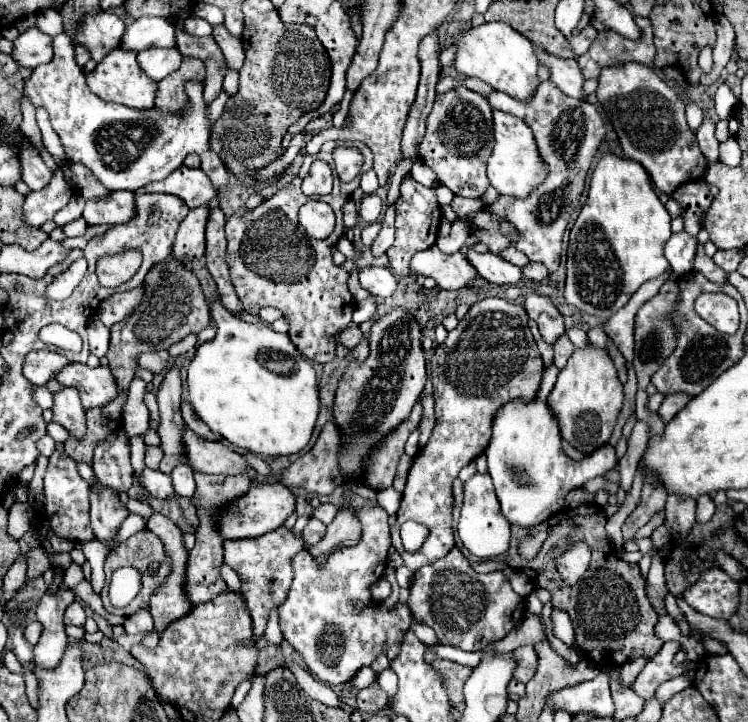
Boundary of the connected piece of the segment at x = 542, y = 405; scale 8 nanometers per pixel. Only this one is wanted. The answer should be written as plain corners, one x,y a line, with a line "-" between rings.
512,402
502,406
494,418
492,440
486,448
488,474
494,482
496,496
502,504
502,514
508,522
522,528
532,528
564,510
564,496
580,488
586,480
602,476
616,466
616,454
610,444
600,446
586,460
572,460
562,452
558,424
546,402

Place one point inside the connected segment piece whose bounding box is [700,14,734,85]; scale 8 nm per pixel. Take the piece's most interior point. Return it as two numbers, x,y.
723,49

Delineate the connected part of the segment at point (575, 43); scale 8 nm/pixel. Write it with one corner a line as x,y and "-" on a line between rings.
588,24
578,36
574,36
574,34
570,34
568,36
568,40
570,40
570,44
572,44
572,50
574,50
574,54
576,56
580,56
580,54
584,54
588,48
590,48
590,44
592,44
592,40
596,38
596,28
592,26
592,24

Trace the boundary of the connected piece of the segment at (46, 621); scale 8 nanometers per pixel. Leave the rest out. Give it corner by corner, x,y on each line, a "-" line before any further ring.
60,588
56,594
42,596
36,608
36,618
44,626
44,632
34,646
34,662
42,668
58,666
64,648
68,644
68,636
64,625
64,610
70,602
76,600
74,590

